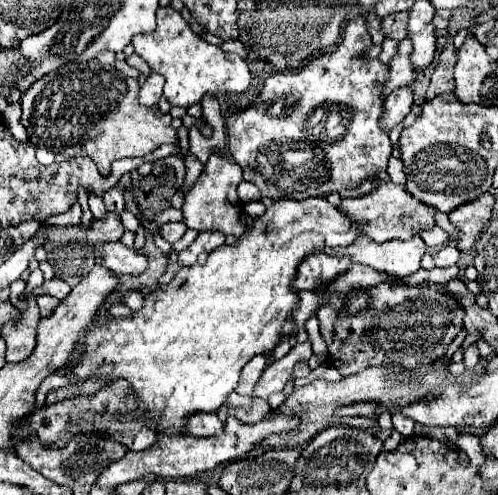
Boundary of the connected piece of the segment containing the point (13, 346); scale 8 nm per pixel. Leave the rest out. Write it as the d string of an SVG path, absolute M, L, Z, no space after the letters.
M29 296L29 308L23 312L23 318L15 324L3 326L3 338L7 342L5 358L7 362L21 362L29 358L37 338L37 324L39 324L39 306L35 296Z

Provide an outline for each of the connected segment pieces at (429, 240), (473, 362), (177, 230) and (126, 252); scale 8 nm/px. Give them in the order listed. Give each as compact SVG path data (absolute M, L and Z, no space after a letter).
M435 226L433 230L423 230L419 234L423 238L423 242L429 246L429 248L437 248L437 246L443 246L449 242L449 236L445 230L441 230L439 226Z
M473 342L471 346L465 348L465 358L463 358L467 370L473 370L477 364L479 364L479 348L477 348L477 342Z
M167 222L167 224L163 224L161 226L161 230L159 230L159 234L167 240L167 242L177 242L183 234L185 234L185 230L187 230L187 226L183 224L183 222Z
M105 242L95 246L95 260L97 264L103 264L115 274L131 274L131 276L143 274L149 266L147 256L141 256L137 254L137 250L123 246L123 242Z

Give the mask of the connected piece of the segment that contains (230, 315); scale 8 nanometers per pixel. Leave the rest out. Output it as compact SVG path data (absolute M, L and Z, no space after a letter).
M279 198L233 246L219 246L207 256L203 266L195 264L183 268L167 286L159 286L145 296L145 306L129 320L111 318L109 324L93 326L83 340L83 354L79 364L67 376L79 378L127 378L143 404L159 420L155 430L163 434L183 434L185 418L195 412L217 412L227 394L237 388L241 368L257 354L271 352L281 342L281 328L287 318L299 308L299 294L291 288L297 278L297 268L305 256L323 252L327 248L349 246L361 230L345 218L325 198Z

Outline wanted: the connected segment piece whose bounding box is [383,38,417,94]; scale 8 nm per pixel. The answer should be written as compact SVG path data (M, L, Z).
M409 38L401 40L399 42L399 52L389 64L389 76L387 76L385 90L383 90L385 94L389 94L391 90L397 90L401 86L409 86L415 80L417 72L413 70L413 64L409 62L411 52L413 52L413 42L409 42Z

